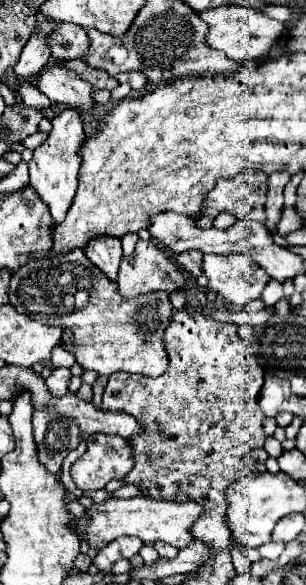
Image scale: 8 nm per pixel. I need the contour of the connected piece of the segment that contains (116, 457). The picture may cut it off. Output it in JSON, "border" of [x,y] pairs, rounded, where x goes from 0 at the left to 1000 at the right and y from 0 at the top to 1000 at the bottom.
{"border":[[[304,742],[278,756],[278,776],[232,793],[232,817],[252,834],[324,838],[435,803],[435,762],[408,749]]]}

